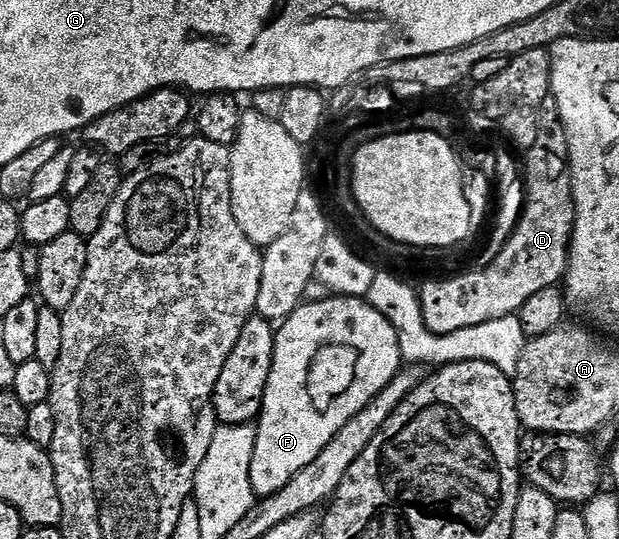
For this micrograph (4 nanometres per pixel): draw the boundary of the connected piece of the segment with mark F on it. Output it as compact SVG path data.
M326 295L323 301L310 301L298 306L277 326L274 335L272 371L262 400L262 412L256 422L250 482L259 498L271 497L292 478L357 415L369 401L403 368L398 330L380 311L361 297Z

